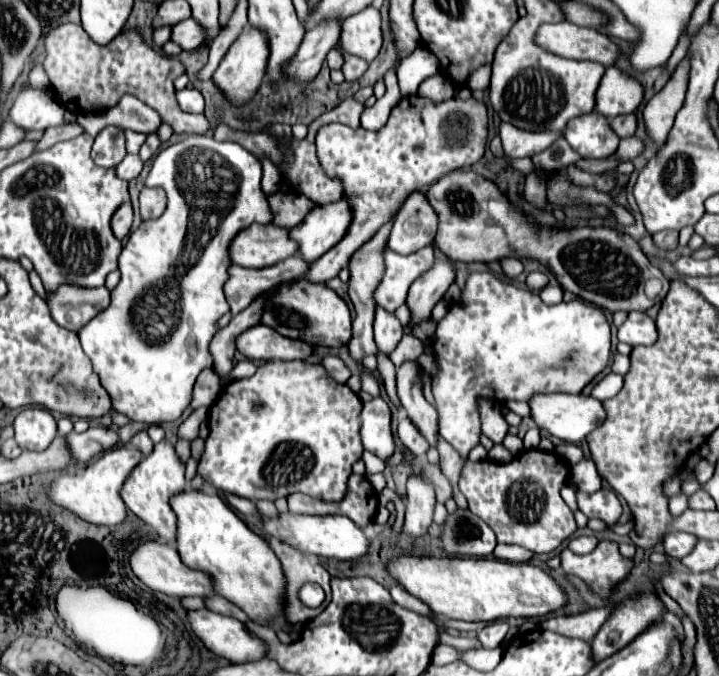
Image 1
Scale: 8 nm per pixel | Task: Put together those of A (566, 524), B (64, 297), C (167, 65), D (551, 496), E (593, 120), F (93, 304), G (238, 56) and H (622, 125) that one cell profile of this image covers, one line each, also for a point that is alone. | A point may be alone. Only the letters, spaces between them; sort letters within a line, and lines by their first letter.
A D
B F
C
E
G
H

